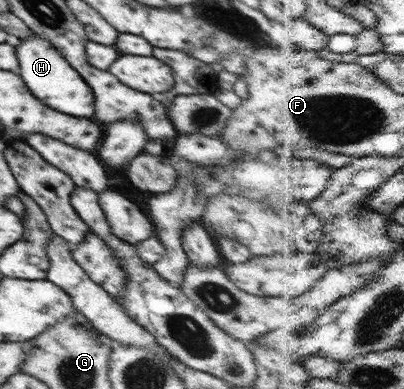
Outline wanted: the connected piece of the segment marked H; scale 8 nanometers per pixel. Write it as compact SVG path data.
M37 34L30 35L21 40L17 47L17 59L21 73L19 77L25 81L29 91L49 105L51 109L57 109L61 113L69 113L75 117L91 117L95 113L93 109L93 93L89 85L81 79L81 75L61 57L61 53L51 47L45 39L41 39Z

